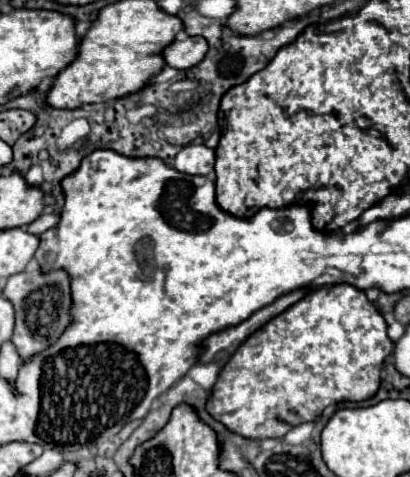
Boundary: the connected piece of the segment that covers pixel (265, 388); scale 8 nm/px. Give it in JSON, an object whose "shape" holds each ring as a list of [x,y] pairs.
{"shape":[[[348,283],[320,287],[246,339],[220,371],[206,409],[232,433],[248,439],[280,439],[292,427],[314,421],[332,403],[366,401],[376,395],[384,359],[394,347],[386,329],[386,319],[362,289]]]}

